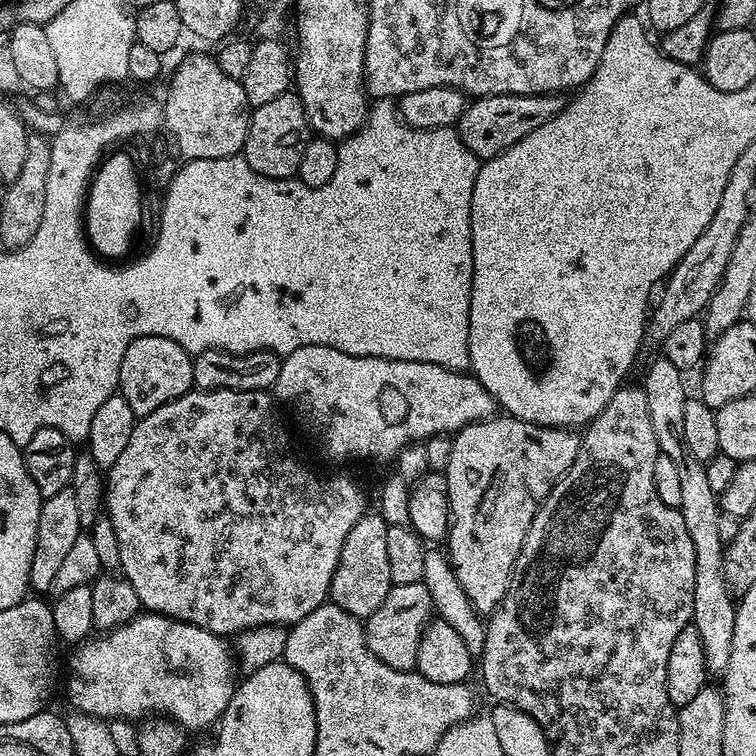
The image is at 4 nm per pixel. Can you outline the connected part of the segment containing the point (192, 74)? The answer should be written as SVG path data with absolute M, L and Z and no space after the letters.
M211 55L188 56L177 66L164 100L164 124L176 138L183 159L213 160L243 153L249 115L246 90L240 81L222 74Z

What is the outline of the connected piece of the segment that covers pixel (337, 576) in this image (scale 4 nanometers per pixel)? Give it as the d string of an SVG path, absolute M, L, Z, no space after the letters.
M368 510L362 518L358 518L358 522L354 522L350 534L346 534L346 542L342 542L342 554L338 558L328 595L331 603L346 610L351 616L366 618L374 614L393 586L390 562L386 558L387 529L388 524L379 511Z

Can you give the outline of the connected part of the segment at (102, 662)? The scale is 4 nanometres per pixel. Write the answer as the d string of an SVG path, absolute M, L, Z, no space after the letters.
M144 610L122 626L98 636L73 647L72 657L68 660L68 700L75 711L85 712L87 716L96 716L109 722L171 718L181 728L192 733L199 728L211 729L236 691L238 672L234 667L234 652L229 641L204 628L187 624L185 620L175 620Z

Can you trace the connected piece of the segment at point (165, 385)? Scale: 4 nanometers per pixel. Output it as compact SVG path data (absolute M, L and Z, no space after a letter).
M134 338L134 342L126 346L126 354L122 354L119 395L130 402L130 410L134 410L138 418L150 414L158 410L158 406L166 406L166 402L174 402L174 398L182 398L182 394L193 391L192 361L193 357L170 338Z

